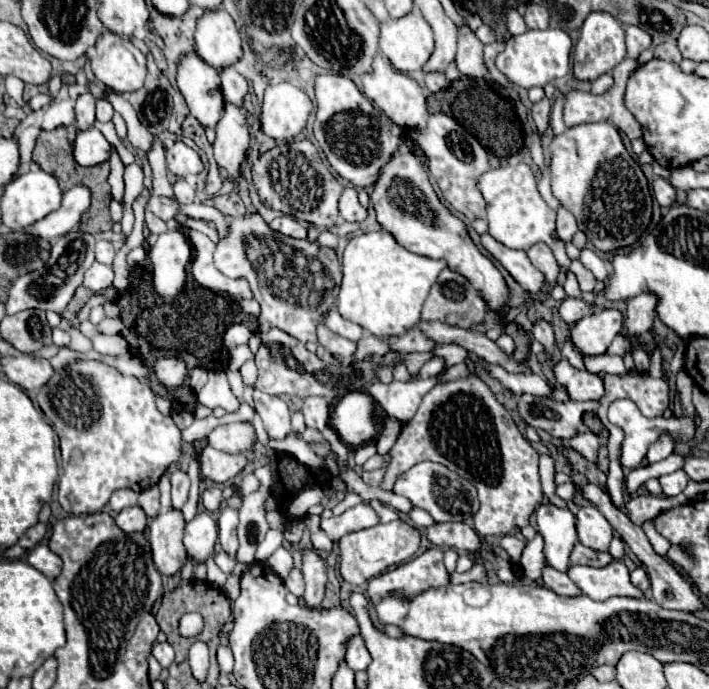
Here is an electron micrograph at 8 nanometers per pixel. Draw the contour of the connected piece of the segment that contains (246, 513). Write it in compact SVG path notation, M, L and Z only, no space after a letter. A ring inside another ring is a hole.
M257 467L255 477L259 479L259 489L253 491L251 495L243 497L241 509L239 509L239 549L237 549L237 561L239 563L251 563L255 561L255 549L257 543L263 541L269 525L265 521L265 501L271 495L271 485L273 485L273 473L271 469Z

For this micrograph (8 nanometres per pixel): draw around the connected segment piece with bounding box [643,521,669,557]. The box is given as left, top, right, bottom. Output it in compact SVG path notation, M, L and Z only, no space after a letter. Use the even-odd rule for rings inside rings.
M653 521L643 523L643 531L645 531L645 535L647 535L649 543L653 545L655 553L657 553L657 555L661 555L661 557L665 557L665 555L667 555L667 551L669 551L669 541L665 541L665 537L661 537L661 535L655 531Z

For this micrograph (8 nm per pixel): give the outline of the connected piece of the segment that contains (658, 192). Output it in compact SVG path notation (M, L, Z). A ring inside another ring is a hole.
M657 177L653 181L653 197L657 199L657 203L661 207L669 207L675 201L675 189L673 189L673 185L669 181Z

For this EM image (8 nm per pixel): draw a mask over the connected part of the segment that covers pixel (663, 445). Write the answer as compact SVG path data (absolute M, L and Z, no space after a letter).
M669 435L661 437L659 441L655 441L655 443L649 447L649 451L647 451L647 463L651 465L651 463L657 463L657 461L669 457L669 455L673 453L673 447L675 447L675 441L673 441Z

